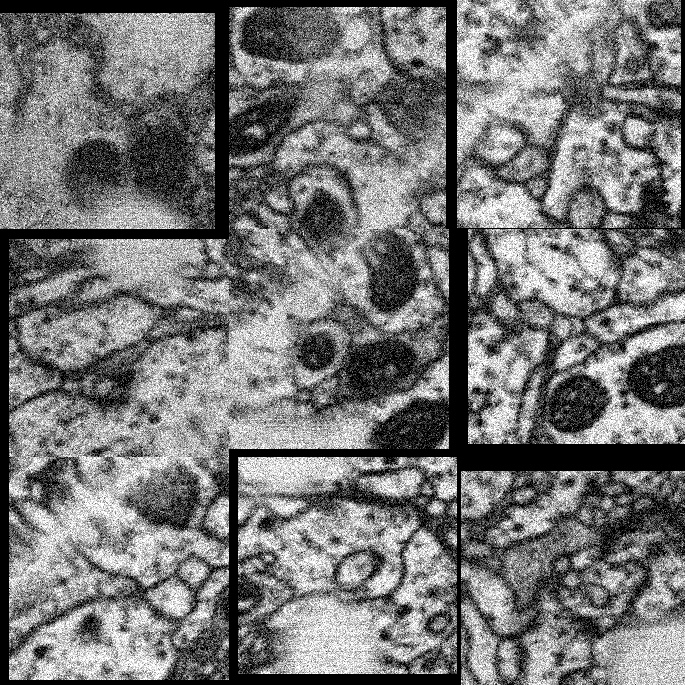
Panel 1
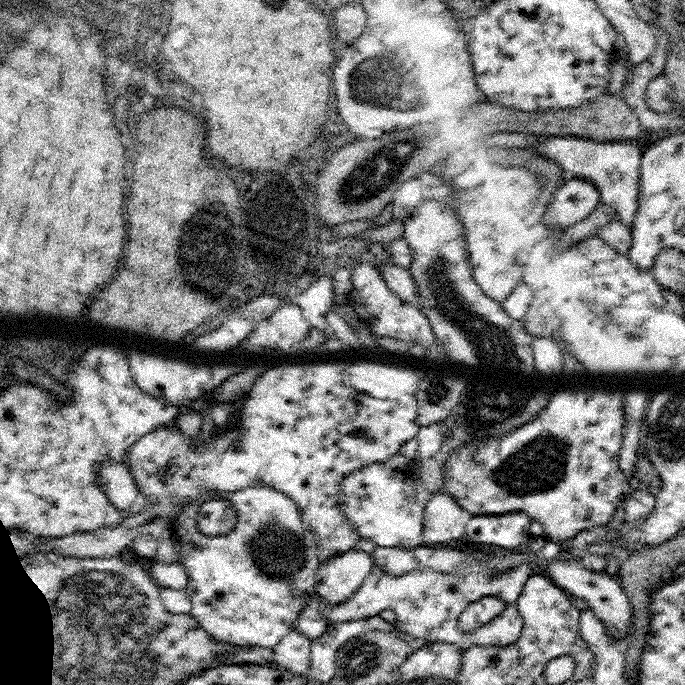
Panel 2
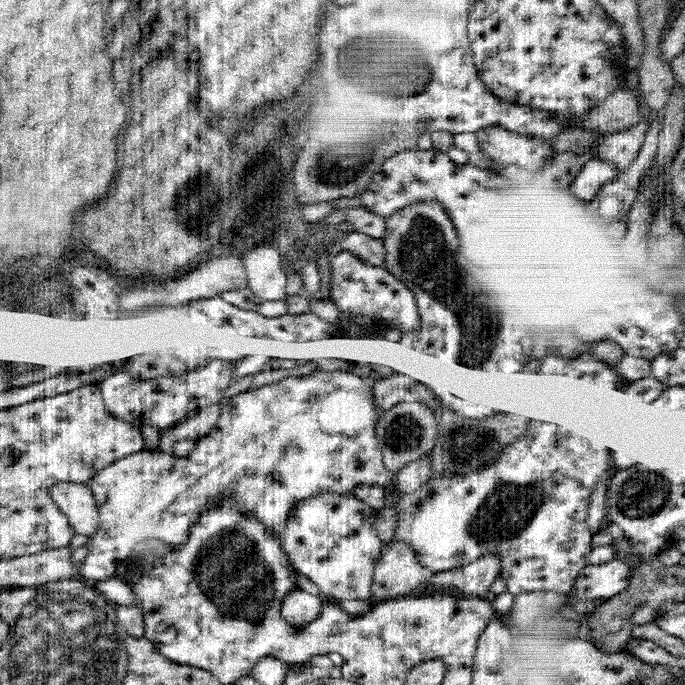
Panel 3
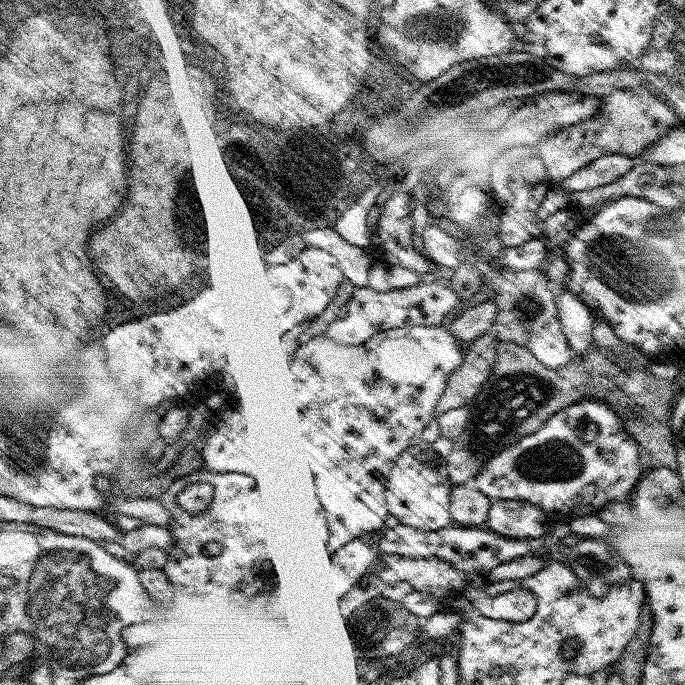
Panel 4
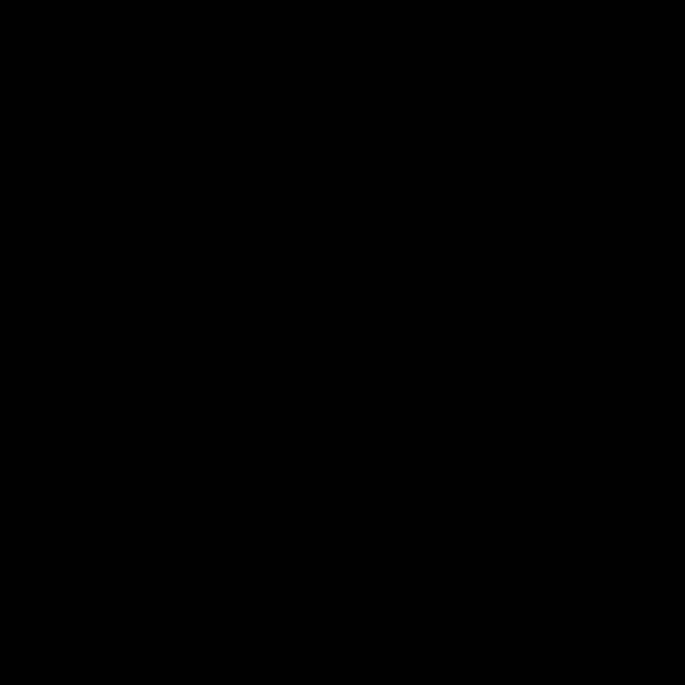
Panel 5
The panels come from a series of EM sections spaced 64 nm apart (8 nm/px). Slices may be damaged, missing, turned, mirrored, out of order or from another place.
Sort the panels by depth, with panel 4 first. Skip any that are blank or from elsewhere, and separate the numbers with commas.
4, 2, 1, 3

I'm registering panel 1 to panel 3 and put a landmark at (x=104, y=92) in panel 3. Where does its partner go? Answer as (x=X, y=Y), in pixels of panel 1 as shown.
(x=6, y=58)

